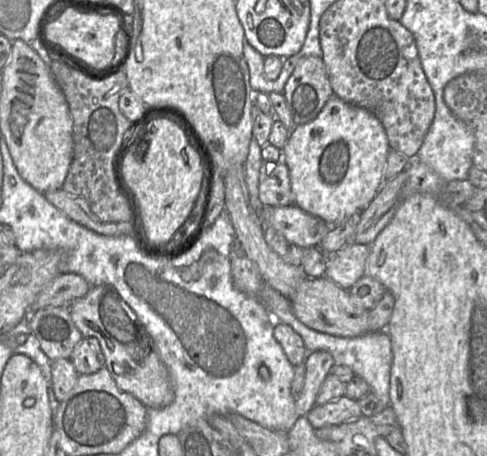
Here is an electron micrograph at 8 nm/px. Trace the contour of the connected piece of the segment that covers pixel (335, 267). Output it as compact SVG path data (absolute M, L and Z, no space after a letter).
M347 244L327 254L325 277L349 290L365 275L365 263L371 251L369 244Z

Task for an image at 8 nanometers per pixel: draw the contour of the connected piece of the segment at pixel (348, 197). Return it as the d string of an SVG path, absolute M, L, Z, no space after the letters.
M333 94L314 120L297 125L290 131L281 149L282 161L289 169L294 205L329 225L336 225L352 214L363 211L380 190L390 149L385 129L374 114L346 103Z

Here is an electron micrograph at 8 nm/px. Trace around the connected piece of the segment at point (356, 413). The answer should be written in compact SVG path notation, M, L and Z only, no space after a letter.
M342 397L325 403L315 405L305 417L314 429L327 425L337 425L363 416L357 400Z

